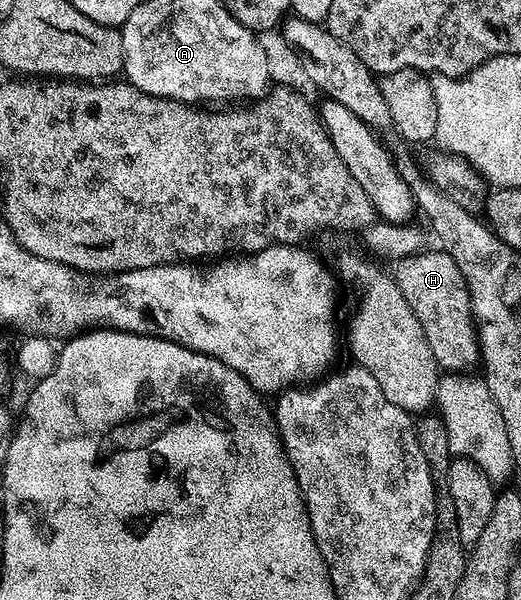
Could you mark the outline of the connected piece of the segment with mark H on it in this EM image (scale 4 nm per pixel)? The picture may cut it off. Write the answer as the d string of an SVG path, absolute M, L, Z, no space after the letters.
M421 252L402 258L393 263L392 277L394 283L404 292L408 308L416 312L424 336L428 336L428 345L432 347L432 356L439 371L470 372L480 362L478 327L474 321L474 312L470 303L470 293L460 268L452 256L435 252Z

